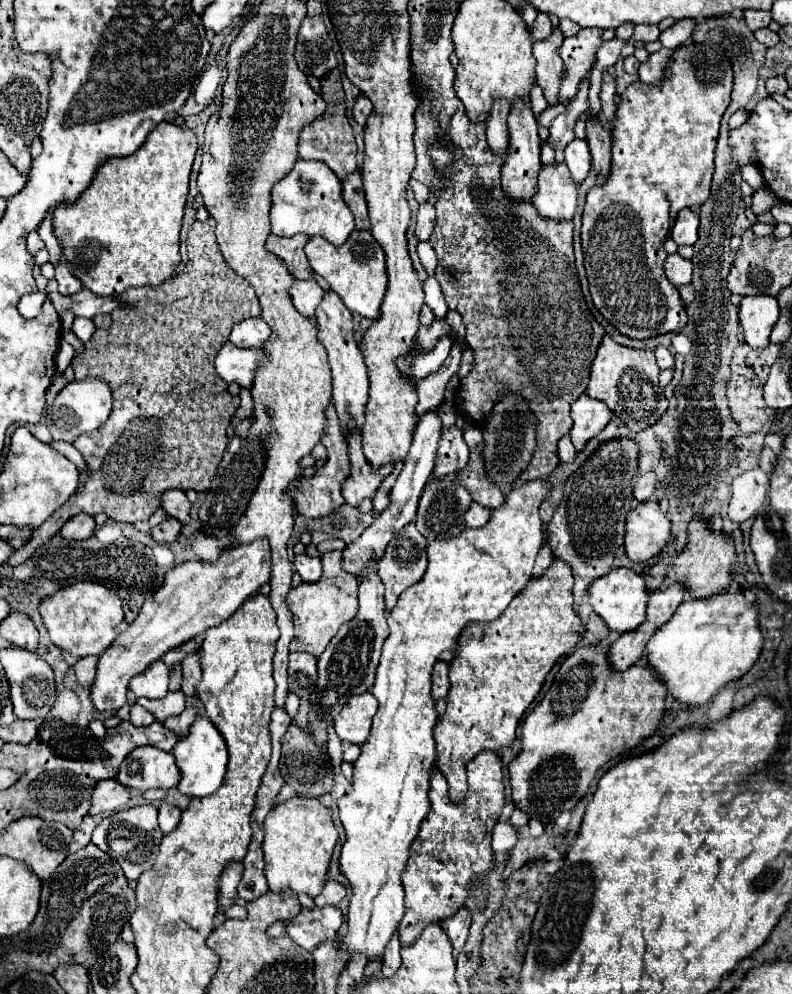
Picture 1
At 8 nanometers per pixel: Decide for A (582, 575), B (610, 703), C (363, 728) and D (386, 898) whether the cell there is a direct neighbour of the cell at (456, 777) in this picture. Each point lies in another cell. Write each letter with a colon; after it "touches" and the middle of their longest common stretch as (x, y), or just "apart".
A: touches (573, 580)
B: touches (573, 650)
C: apart
D: touches (495, 618)

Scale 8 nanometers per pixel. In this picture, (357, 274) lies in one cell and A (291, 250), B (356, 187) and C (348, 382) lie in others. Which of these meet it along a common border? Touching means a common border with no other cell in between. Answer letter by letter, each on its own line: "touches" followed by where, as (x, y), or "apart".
A: touches (306, 256)
B: touches (362, 229)
C: touches (342, 301)

